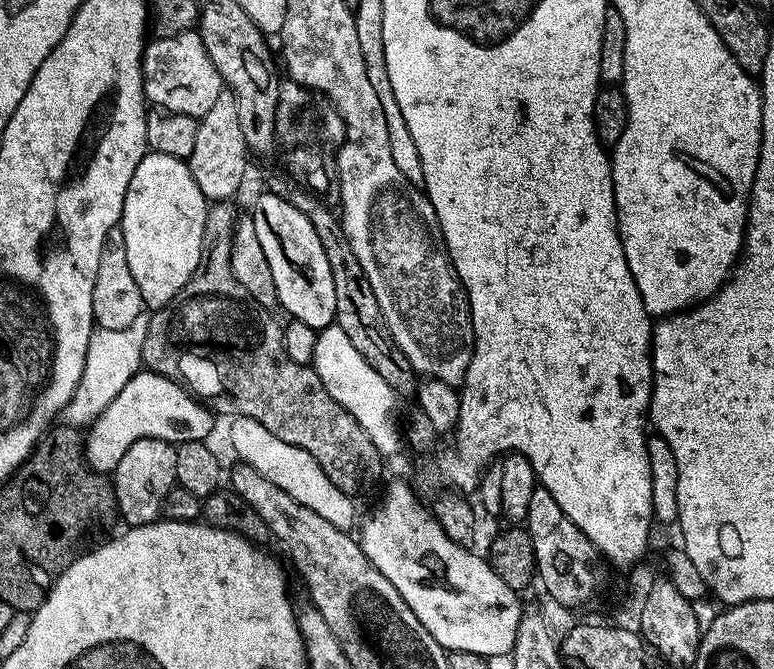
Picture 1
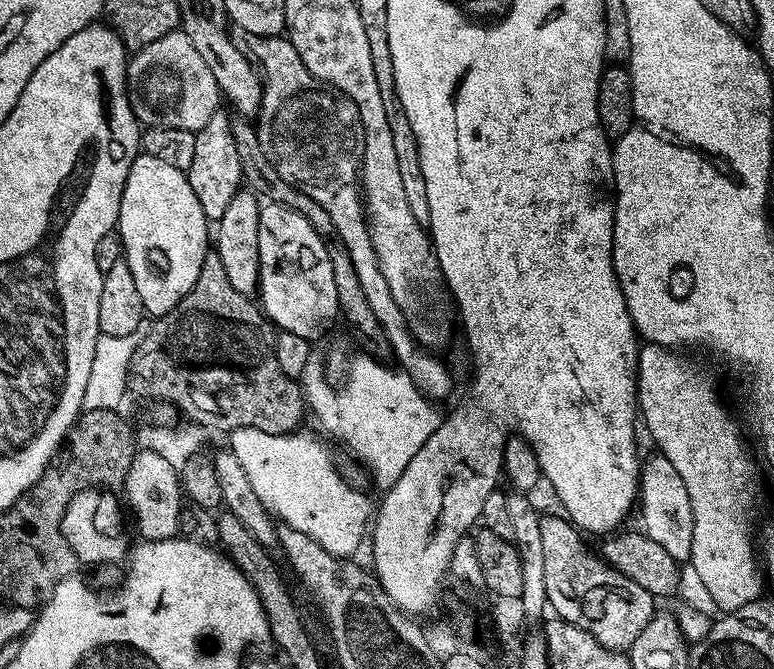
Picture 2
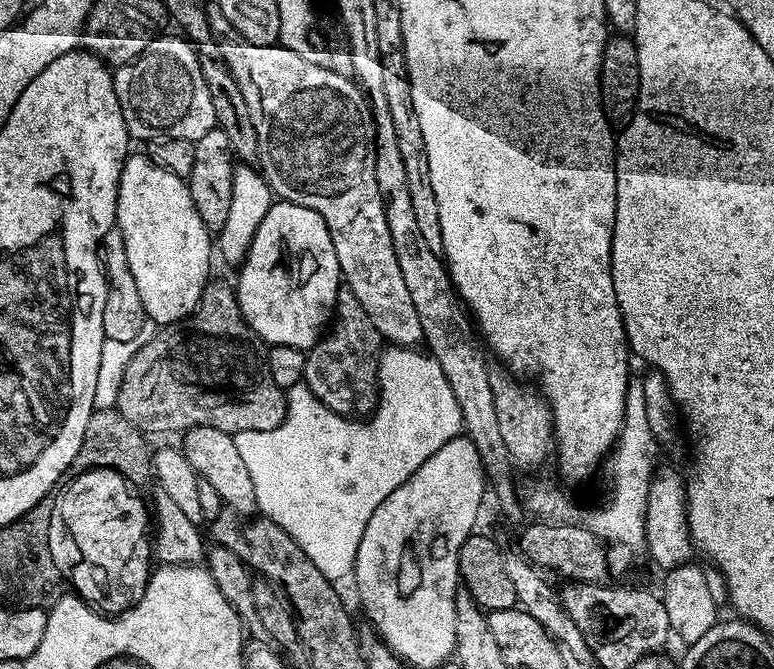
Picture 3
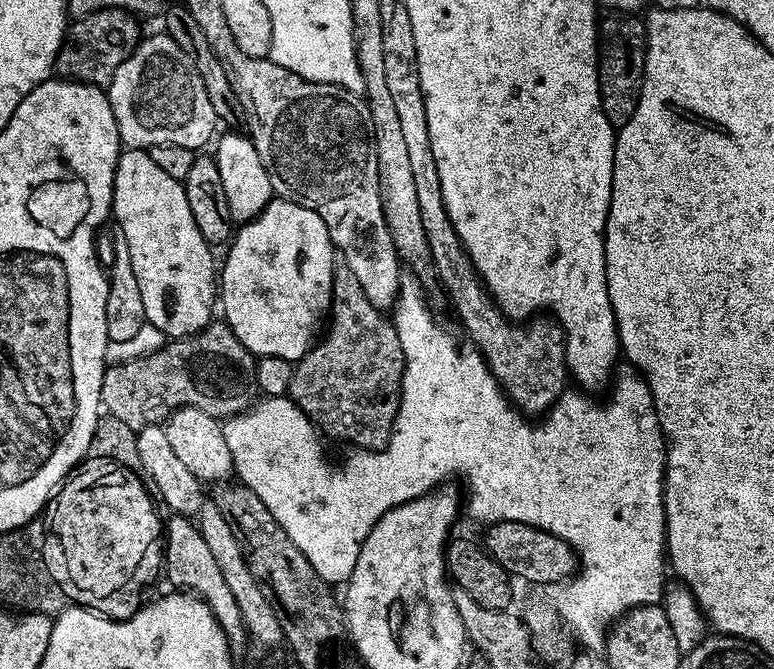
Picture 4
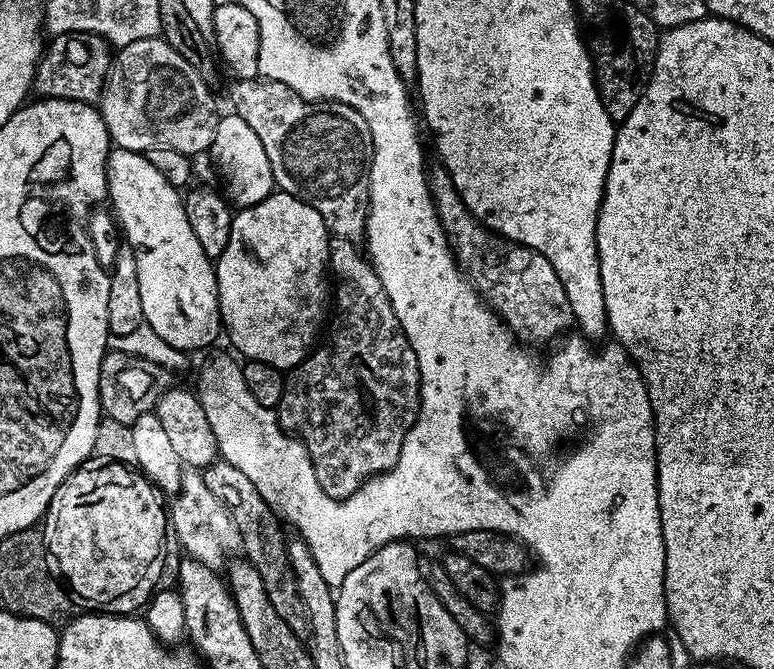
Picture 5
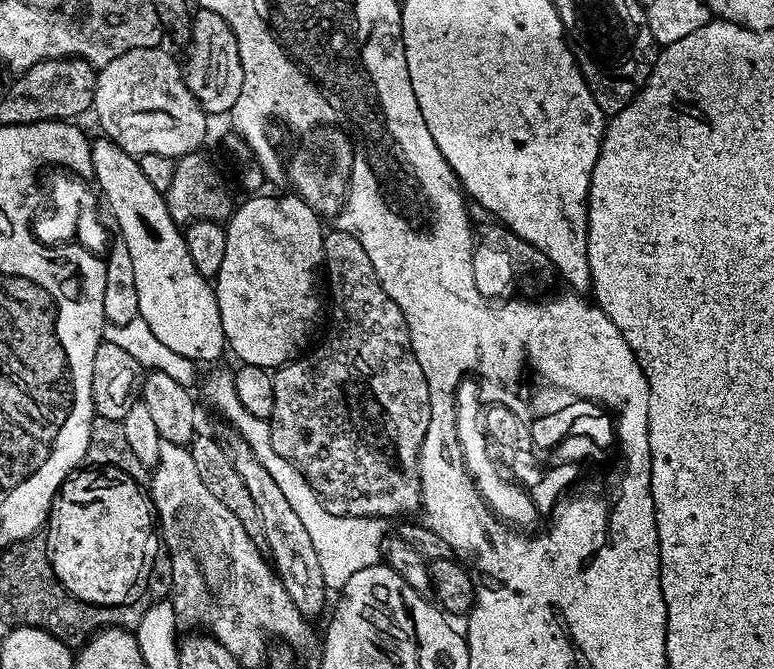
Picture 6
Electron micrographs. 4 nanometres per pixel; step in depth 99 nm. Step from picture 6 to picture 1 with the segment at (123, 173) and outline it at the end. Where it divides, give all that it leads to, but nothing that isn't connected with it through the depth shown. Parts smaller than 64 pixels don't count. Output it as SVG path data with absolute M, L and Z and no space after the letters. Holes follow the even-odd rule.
M150 150L144 155L142 162L138 162L138 170L134 170L134 178L130 178L130 186L126 190L124 213L120 215L120 223L118 227L124 236L126 262L130 262L130 274L134 274L134 282L138 282L138 294L142 294L145 309L155 310L157 308L165 308L165 306L180 293L182 286L186 286L186 282L190 282L194 270L200 264L202 242L204 241L204 227L206 226L206 214L208 213L209 207L209 201L204 199L202 190L198 190L198 182L194 182L194 174L188 169L185 161L174 158L170 154L158 154L157 152Z

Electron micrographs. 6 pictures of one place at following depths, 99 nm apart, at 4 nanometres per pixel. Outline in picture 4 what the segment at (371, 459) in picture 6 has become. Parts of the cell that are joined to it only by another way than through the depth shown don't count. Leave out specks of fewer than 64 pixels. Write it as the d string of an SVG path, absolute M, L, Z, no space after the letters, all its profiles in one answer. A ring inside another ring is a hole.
M343 262L337 263L332 270L332 306L330 309L330 324L332 320L332 329L328 333L325 331L322 339L313 344L312 349L301 360L295 361L292 369L292 386L290 389L292 401L312 419L312 423L316 425L317 429L325 437L337 436L338 439L345 440L348 444L356 444L352 446L360 450L379 450L388 445L388 439L392 437L392 423L396 421L396 415L400 409L400 387L402 386L402 374L404 373L402 342L398 342L395 323L389 317L387 320L384 316L387 315L381 309L376 308L374 302L370 302L370 298L366 298L362 285L359 284L358 277L350 270L350 266L346 266Z

